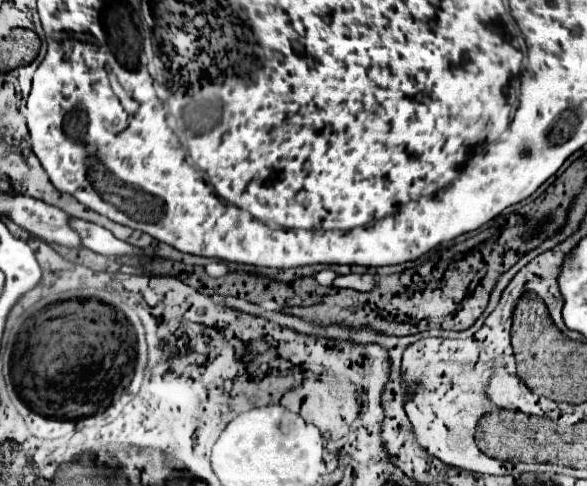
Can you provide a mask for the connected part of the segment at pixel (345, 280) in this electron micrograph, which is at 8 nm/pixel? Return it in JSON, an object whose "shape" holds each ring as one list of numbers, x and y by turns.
{"shape":[[364,273,364,275,336,275,336,279,332,281,332,287,336,289,354,289,354,291,370,291,374,289,372,283,372,275]]}

